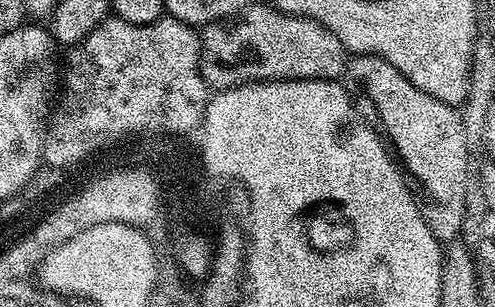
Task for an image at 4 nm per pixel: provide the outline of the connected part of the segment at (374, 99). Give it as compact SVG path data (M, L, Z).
M351 56L346 63L344 88L355 101L374 107L379 121L390 129L390 148L432 235L436 235L439 243L455 240L464 223L464 183L468 169L461 112L420 91L420 87L404 79L404 75L382 57Z

